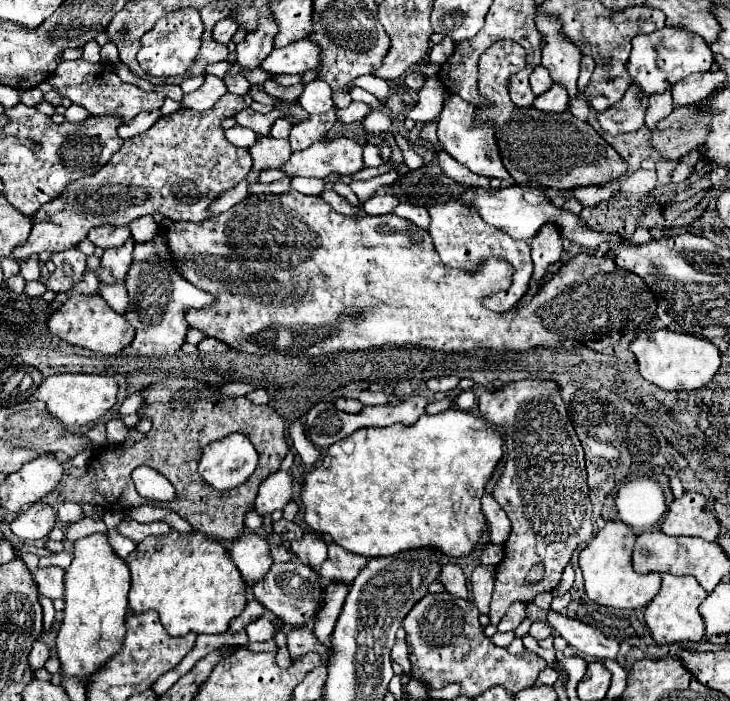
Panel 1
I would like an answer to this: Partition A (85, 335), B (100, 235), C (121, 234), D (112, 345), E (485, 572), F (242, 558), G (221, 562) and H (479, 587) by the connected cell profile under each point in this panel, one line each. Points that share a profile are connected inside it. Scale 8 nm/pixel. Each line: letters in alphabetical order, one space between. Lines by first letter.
A D
B C
E H
F
G

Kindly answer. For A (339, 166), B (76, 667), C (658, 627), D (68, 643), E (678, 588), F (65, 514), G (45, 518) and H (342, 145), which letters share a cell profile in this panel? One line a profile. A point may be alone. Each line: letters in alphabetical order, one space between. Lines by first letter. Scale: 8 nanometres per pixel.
A H
B D
C E
F
G

